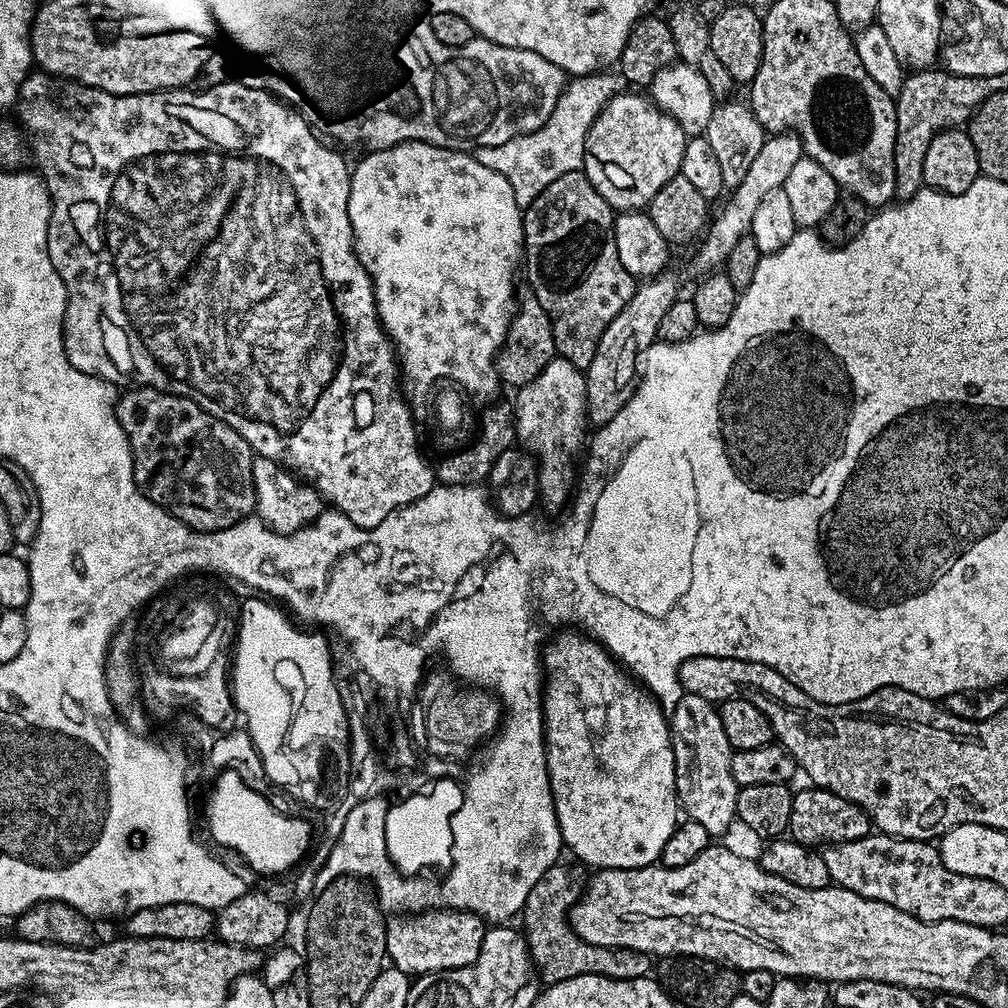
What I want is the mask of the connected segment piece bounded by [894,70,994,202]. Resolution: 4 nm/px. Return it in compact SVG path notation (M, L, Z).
M916 70L905 75L904 84L900 87L900 95L896 102L896 145L894 146L894 170L896 171L895 199L903 202L912 199L912 195L919 192L924 184L924 163L926 150L936 133L949 126L960 126L971 117L974 109L993 91L993 81L979 76L955 76L947 70Z

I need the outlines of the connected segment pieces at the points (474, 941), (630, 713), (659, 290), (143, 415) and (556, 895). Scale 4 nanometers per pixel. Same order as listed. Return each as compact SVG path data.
M425 910L396 919L400 920L388 924L387 959L410 978L428 972L465 968L474 963L482 950L486 924L473 912Z
M560 636L542 652L544 680L544 732L548 755L548 781L552 787L552 801L556 807L556 821L561 841L573 852L581 865L592 870L601 868L651 868L662 854L662 846L670 842L678 823L678 797L676 795L676 759L672 749L670 720L665 709L600 644L579 640L576 636Z
M665 270L651 280L645 280L637 287L630 302L606 326L598 346L594 350L594 358L586 369L586 394L588 395L588 422L592 426L609 424L628 404L632 393L636 391L638 365L647 353L648 347L657 343L658 322L662 322L662 314L670 310L670 306L681 295L680 284L672 270Z
M132 386L128 393L121 395L116 402L116 417L122 426L122 430L128 435L128 441L132 447L132 473L136 479L136 484L144 493L146 498L150 498L160 508L165 508L174 518L182 520L186 527L193 532L217 532L223 528L234 526L240 520L253 515L256 511L256 491L252 481L252 462L254 453L252 447L226 422L216 419L210 413L204 412L190 398L176 396L173 392L160 392L157 388L146 388L143 386Z
M564 863L553 864L544 871L542 878L536 880L534 890L530 890L526 898L522 913L524 941L528 943L528 952L532 956L532 962L541 981L545 985L557 984L566 978L582 974L598 974L615 980L633 980L649 975L654 968L654 960L649 953L629 948L594 946L574 931L570 909L584 894L586 875L584 876L585 869L579 863Z

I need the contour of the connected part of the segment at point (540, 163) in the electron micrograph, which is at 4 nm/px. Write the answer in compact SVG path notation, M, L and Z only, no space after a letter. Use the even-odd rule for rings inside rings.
M601 70L593 72L591 76L569 79L558 98L558 106L554 106L554 114L550 114L543 126L525 136L516 136L510 142L502 142L502 146L475 149L476 160L482 162L482 166L490 166L490 170L498 170L498 174L502 174L502 178L514 186L514 194L521 206L532 204L534 198L538 198L546 186L550 186L550 182L562 178L562 174L583 169L584 143L588 131L600 111L625 88L626 81L616 70Z

